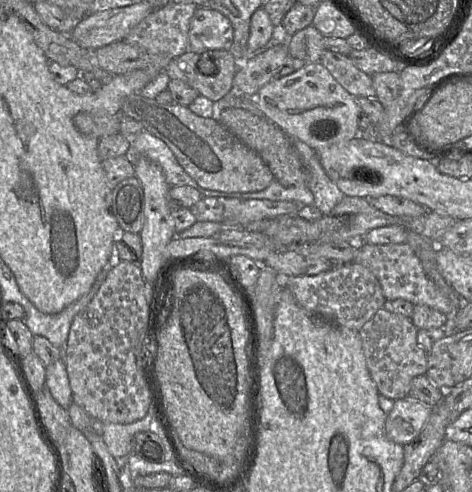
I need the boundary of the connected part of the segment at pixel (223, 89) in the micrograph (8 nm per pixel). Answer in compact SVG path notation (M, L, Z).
M187 50L172 59L166 71L169 79L179 79L194 88L199 95L216 102L232 92L239 66L233 51Z

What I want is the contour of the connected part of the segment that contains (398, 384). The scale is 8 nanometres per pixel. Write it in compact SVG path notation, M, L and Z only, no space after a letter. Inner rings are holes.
M380 308L360 329L362 348L379 394L394 401L405 398L411 381L427 372L427 353L419 346L411 318Z

